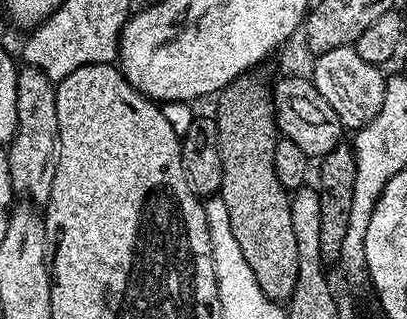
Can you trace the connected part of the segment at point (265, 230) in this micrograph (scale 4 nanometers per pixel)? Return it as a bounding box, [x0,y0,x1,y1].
[217,83,297,302]

